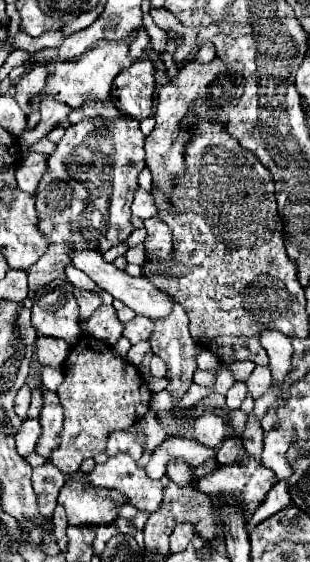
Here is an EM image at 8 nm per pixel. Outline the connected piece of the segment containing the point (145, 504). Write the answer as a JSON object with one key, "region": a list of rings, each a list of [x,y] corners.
{"region":[[[129,455],[107,459],[103,465],[97,465],[87,477],[95,487],[123,491],[129,497],[129,503],[137,509],[153,513],[161,505],[161,481],[149,479],[145,475],[145,469],[141,469]]]}

